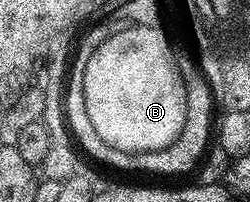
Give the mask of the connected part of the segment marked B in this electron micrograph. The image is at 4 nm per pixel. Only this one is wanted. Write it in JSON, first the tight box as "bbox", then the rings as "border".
{"bbox":[84,25,186,153],"border":[[[140,25],[129,28],[100,42],[94,54],[84,61],[84,107],[92,127],[96,127],[96,135],[100,135],[104,143],[125,153],[151,153],[168,148],[180,135],[186,118],[186,85],[177,69],[168,37],[159,28],[145,29]]]}

